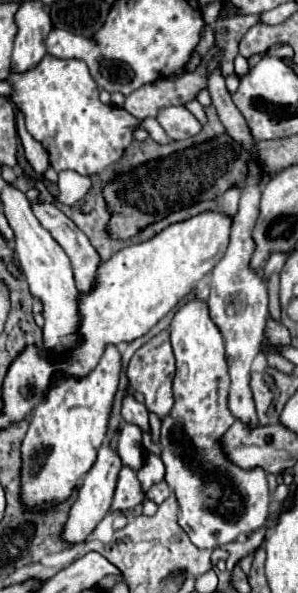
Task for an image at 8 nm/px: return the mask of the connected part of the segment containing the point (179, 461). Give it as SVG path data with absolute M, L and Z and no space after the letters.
M194 297L186 305L182 305L170 325L172 333L172 349L176 357L176 377L174 377L174 407L168 417L162 421L160 431L160 445L162 445L162 461L166 465L166 483L176 493L180 503L180 527L190 535L190 541L200 549L212 549L218 545L226 545L236 541L240 533L250 535L258 527L266 523L268 517L268 481L266 473L258 467L252 471L244 471L236 467L220 449L218 441L222 433L234 423L234 417L228 409L228 389L230 389L230 375L228 363L224 355L224 339L212 317L208 315L208 301Z

